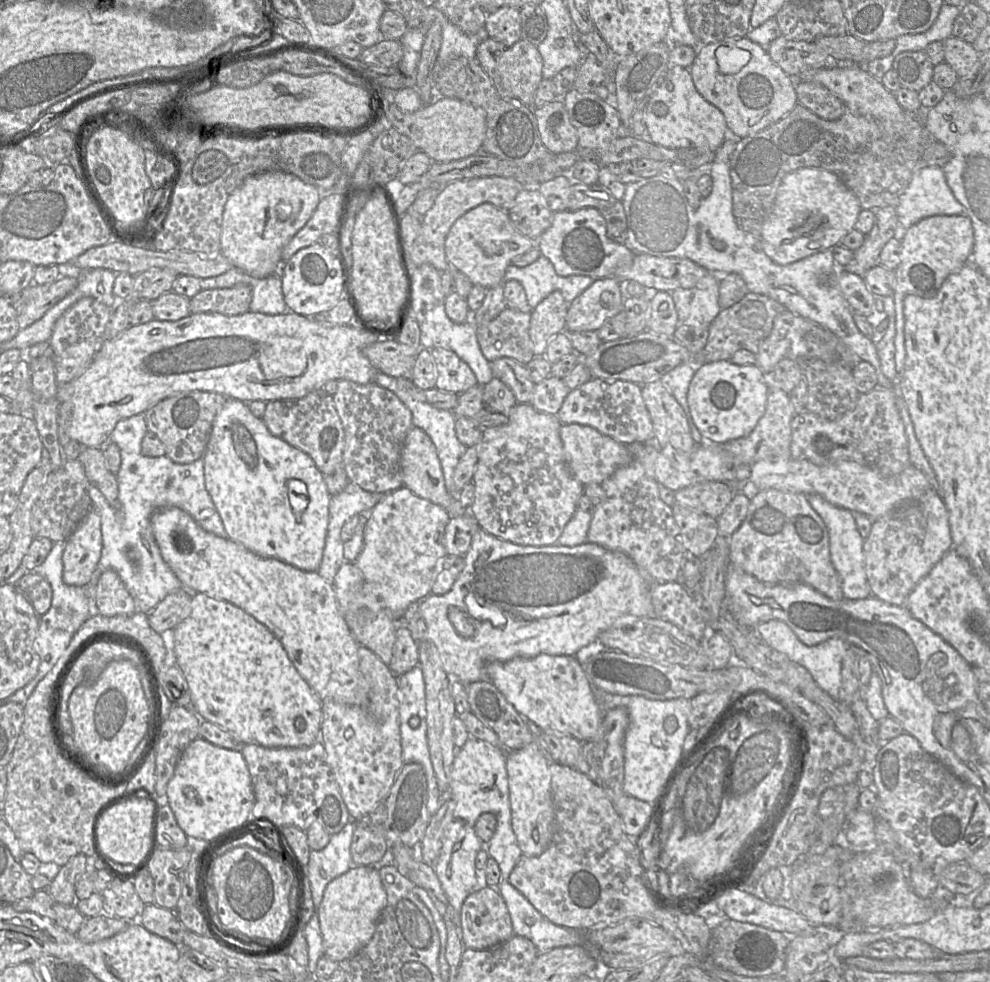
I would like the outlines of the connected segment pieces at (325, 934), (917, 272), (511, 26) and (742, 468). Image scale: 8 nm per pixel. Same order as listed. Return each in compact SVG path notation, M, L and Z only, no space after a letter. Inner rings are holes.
M353 866L326 887L318 910L323 954L333 961L343 961L359 952L372 938L387 894L378 866Z
M936 215L921 219L909 227L901 240L901 261L894 270L896 285L894 288L895 304L895 339L894 361L897 378L905 364L905 317L904 298L912 294L922 298L934 297L946 278L971 261L974 246L974 232L968 216Z
M500 7L487 17L484 29L489 37L506 45L513 45L518 42L522 39L519 8Z
M772 372L765 373L768 384L768 394L766 409L763 416L757 422L755 428L745 437L723 443L724 448L735 457L736 481L747 481L741 493L748 496L749 500L753 493L759 492L749 480L752 466L766 459L768 456L777 456L778 458L790 459L791 451L791 420L794 409L789 398L789 394L779 388L773 381Z

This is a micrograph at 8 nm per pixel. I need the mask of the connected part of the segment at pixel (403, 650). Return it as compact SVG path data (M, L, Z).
M398 625L392 659L388 665L390 670L400 676L418 666L418 661L417 642L414 641L411 631L406 625Z

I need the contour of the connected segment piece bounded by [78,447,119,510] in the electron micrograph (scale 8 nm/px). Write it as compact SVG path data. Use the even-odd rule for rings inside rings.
M82 447L78 460L88 480L100 490L114 510L119 510L117 479L106 467L102 448Z

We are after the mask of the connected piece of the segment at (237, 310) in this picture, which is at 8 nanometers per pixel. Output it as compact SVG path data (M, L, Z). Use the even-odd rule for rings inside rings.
M247 285L232 288L201 290L190 299L191 314L219 313L237 316L250 311L252 289Z

